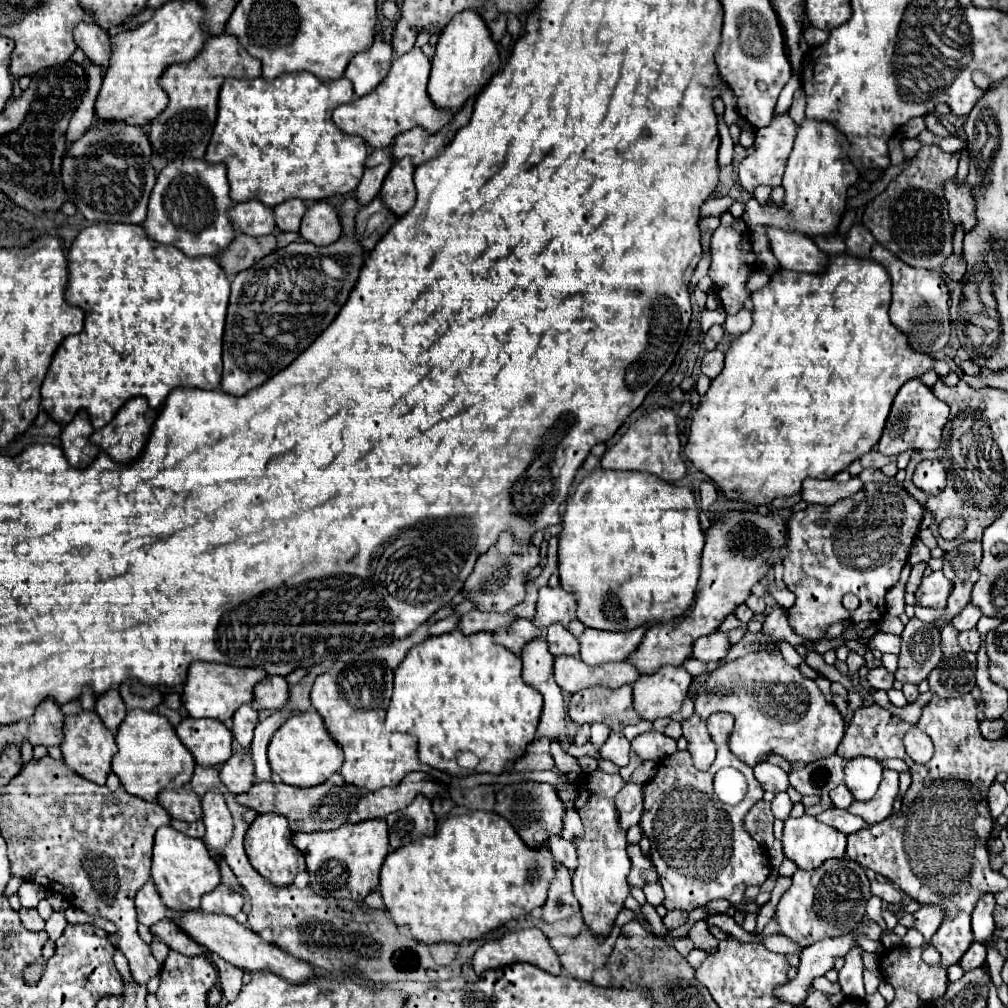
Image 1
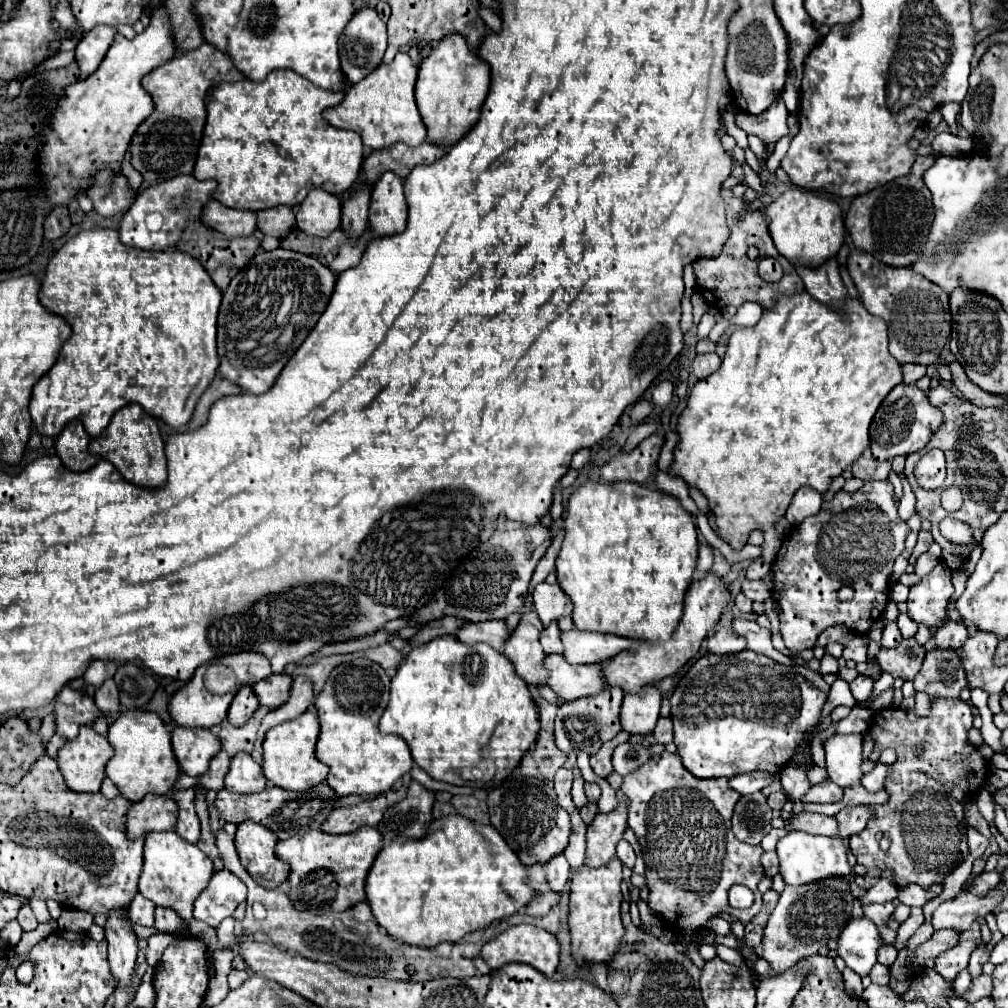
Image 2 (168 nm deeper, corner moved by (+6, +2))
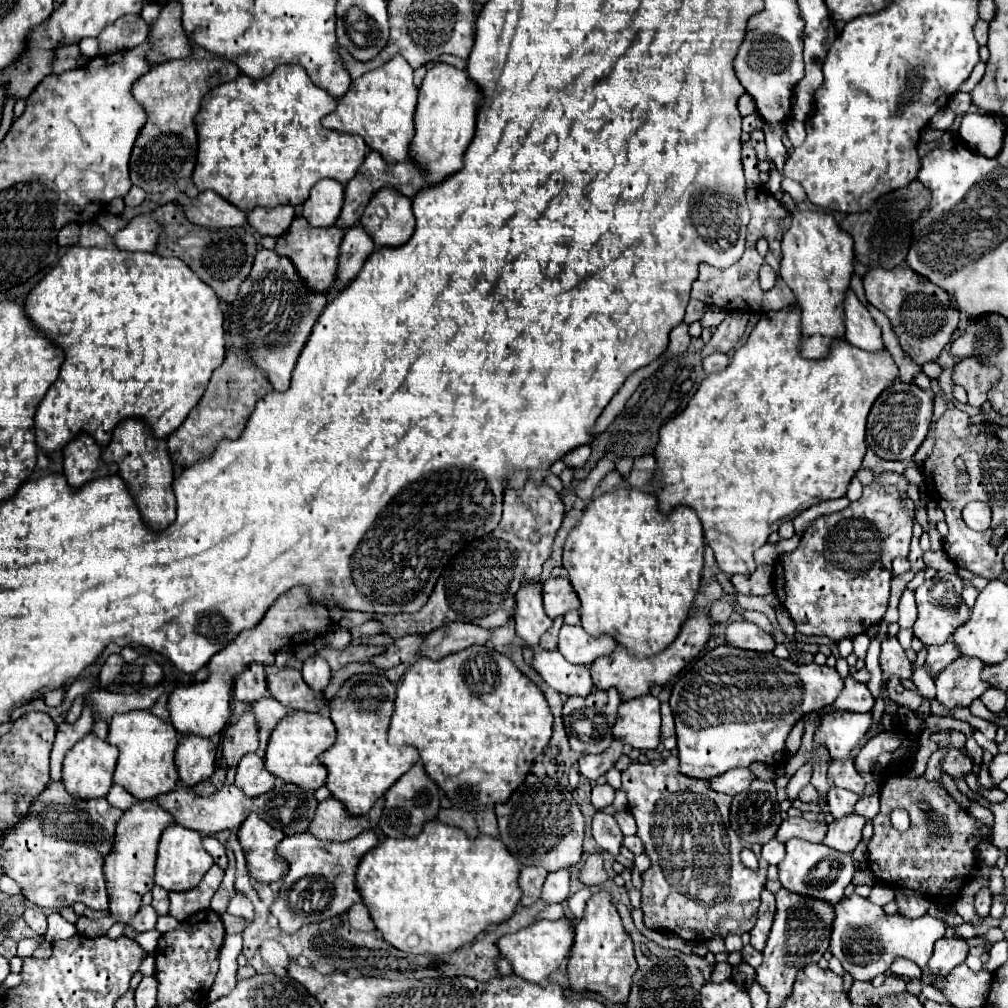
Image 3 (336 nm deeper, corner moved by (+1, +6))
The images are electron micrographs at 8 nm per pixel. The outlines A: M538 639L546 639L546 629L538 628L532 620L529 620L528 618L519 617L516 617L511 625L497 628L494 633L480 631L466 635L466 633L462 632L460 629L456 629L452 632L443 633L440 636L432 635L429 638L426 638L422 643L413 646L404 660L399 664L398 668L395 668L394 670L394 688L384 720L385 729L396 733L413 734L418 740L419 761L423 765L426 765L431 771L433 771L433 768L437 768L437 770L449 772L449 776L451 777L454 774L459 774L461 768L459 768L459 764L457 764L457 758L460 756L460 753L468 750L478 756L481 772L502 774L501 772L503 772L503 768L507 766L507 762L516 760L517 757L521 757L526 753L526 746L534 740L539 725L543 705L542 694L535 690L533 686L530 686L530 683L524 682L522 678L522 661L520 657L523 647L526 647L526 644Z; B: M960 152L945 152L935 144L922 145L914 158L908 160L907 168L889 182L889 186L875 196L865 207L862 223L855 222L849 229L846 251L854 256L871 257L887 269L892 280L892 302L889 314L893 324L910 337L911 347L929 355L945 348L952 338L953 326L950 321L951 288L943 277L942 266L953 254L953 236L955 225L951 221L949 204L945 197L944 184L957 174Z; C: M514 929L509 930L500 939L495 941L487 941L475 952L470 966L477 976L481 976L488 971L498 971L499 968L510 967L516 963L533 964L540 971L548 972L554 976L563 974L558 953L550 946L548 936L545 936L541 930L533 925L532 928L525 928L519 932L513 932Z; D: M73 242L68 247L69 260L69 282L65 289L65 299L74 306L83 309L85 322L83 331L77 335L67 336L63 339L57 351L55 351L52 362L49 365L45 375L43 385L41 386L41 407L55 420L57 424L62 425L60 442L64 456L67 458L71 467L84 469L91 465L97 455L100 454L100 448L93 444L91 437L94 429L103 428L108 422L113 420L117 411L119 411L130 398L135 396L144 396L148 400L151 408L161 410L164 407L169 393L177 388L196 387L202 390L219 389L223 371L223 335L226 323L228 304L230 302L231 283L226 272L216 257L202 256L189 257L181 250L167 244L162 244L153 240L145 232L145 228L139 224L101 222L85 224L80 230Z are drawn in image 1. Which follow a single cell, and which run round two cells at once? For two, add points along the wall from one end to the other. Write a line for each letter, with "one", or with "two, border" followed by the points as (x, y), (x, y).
A: two, border (494, 633), (493, 638), (498, 643), (501, 643), (519, 657)
B: two, border (861, 223), (879, 243), (901, 260), (909, 265), (931, 269), (940, 273)
C: one
D: two, border (63, 426), (82, 408), (87, 412), (91, 425), (94, 428)

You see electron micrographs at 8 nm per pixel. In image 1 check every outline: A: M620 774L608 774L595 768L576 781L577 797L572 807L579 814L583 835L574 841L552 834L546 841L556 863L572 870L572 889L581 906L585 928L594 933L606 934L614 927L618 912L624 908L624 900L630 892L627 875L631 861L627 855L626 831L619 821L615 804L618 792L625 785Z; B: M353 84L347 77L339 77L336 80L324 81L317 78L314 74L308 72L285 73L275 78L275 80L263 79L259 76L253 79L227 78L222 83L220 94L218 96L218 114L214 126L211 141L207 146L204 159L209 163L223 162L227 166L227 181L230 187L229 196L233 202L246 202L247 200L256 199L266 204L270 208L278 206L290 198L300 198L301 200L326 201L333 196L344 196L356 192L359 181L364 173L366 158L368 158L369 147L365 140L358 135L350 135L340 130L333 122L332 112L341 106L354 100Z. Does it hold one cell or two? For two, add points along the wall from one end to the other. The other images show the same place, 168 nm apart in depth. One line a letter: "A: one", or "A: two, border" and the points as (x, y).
A: two, border (574, 841), (577, 864), (573, 871)
B: one

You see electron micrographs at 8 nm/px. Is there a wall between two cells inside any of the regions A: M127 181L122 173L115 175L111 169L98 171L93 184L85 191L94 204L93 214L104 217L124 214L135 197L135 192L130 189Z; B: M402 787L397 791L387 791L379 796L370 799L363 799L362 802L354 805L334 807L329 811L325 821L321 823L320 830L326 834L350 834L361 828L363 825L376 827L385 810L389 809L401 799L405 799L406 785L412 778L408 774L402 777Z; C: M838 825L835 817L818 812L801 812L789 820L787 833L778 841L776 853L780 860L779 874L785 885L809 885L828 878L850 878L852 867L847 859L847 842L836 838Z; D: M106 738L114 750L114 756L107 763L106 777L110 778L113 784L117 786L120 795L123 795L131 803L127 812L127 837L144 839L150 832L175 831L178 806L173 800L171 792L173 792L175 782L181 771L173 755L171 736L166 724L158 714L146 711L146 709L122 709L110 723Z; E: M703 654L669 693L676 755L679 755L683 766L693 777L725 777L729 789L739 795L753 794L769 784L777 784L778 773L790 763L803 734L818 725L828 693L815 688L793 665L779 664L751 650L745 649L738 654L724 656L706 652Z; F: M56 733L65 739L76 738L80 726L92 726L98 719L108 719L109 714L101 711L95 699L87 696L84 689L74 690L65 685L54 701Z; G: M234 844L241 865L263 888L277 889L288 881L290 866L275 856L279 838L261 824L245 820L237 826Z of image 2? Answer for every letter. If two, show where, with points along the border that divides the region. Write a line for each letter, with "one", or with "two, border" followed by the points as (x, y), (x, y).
A: one
B: one
C: two, border (787, 831), (797, 830), (820, 836), (835, 837)
D: two, border (170, 794), (147, 793), (142, 798), (131, 803)
E: two, border (777, 775), (756, 770), (754, 772), (737, 773), (728, 779)
F: one
G: one

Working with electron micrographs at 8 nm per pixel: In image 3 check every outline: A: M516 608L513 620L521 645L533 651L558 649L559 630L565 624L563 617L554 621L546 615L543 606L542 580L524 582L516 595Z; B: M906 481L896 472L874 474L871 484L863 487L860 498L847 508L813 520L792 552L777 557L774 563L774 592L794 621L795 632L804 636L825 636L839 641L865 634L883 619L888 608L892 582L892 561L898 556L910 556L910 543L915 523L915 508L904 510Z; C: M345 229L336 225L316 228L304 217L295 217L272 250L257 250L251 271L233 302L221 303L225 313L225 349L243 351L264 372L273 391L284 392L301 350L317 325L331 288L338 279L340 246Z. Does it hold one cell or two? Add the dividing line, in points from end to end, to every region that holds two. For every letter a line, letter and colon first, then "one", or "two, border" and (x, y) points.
A: two, border (553, 621), (539, 638), (539, 646), (541, 648)
B: one
C: two, border (273, 250), (285, 255), (301, 278), (312, 289), (329, 293)

